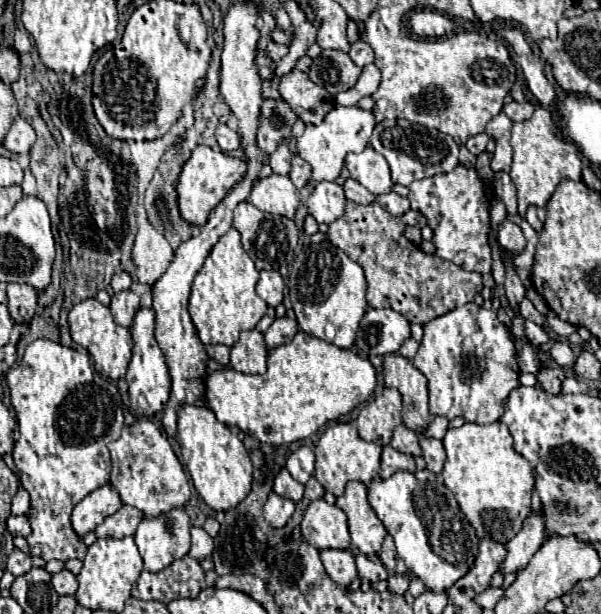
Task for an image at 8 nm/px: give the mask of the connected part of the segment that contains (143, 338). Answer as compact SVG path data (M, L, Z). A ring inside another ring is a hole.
M139 309L133 325L131 325L131 337L133 337L133 357L129 361L127 367L127 375L125 381L129 385L129 395L131 395L131 405L136 412L144 417L153 417L155 413L159 413L171 393L171 377L169 377L169 369L165 365L163 353L155 341L155 311L153 309ZM139 395L145 395L145 402L140 403Z

